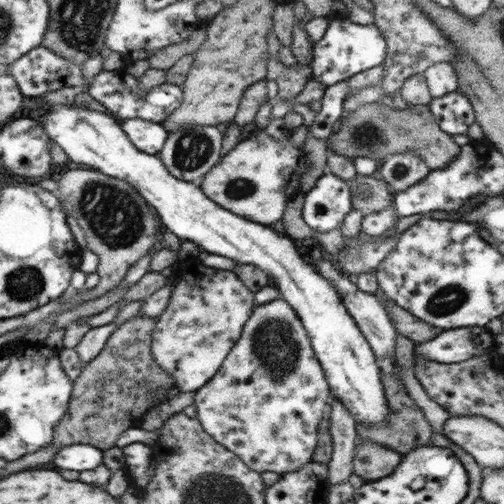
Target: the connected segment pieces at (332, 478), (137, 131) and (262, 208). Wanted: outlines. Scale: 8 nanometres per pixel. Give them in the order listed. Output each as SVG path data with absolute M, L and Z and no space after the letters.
M332 398L330 410L330 434L334 443L334 452L329 461L328 480L332 485L348 481L353 473L353 454L357 438L357 424L354 415L346 405Z
M136 117L126 119L123 127L130 142L148 154L157 155L167 140L167 130L162 123Z
M261 130L228 151L202 178L200 187L225 210L258 224L272 226L282 219L288 202L300 191L301 177L312 168L302 148L294 146L289 138L275 140Z

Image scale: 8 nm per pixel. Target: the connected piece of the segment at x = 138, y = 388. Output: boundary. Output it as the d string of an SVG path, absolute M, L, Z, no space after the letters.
M137 316L125 321L112 332L102 352L94 360L83 364L75 380L69 410L54 430L58 438L54 440L52 448L90 444L104 452L116 447L118 436L124 430L136 427L136 416L138 422L142 420L144 412L154 404L148 400L148 374L164 372L153 356L153 331L156 326L156 317Z

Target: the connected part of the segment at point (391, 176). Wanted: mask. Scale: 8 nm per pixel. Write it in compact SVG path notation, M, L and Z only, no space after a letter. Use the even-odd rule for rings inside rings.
M410 151L388 157L380 170L383 180L390 184L395 194L416 185L430 171L431 168L428 168L424 159Z

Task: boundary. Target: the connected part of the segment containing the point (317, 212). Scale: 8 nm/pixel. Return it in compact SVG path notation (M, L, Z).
M326 171L304 200L302 218L316 233L339 228L353 209L348 182Z

